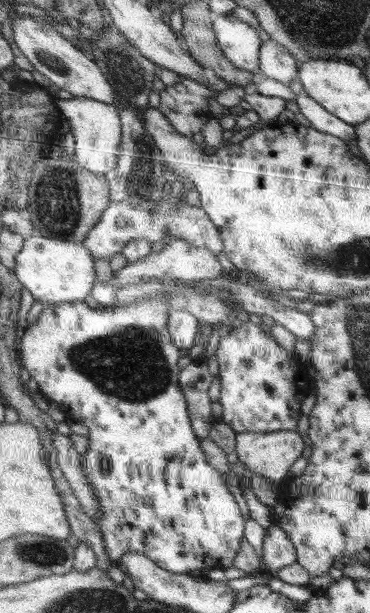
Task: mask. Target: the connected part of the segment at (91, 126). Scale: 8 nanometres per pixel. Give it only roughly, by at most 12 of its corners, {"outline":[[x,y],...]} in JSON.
{"outline":[[58,99],[75,138],[75,162],[95,175],[115,169],[123,145],[117,107]]}

